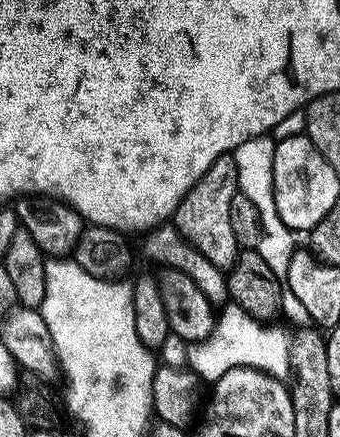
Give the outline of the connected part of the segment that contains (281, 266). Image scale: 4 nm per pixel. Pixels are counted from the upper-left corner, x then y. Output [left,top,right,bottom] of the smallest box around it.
[233,136,297,283]

